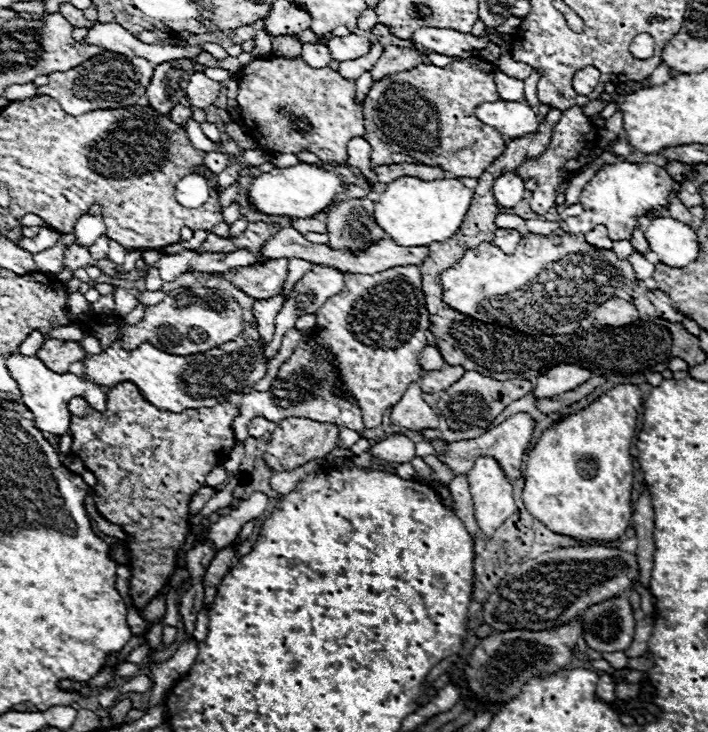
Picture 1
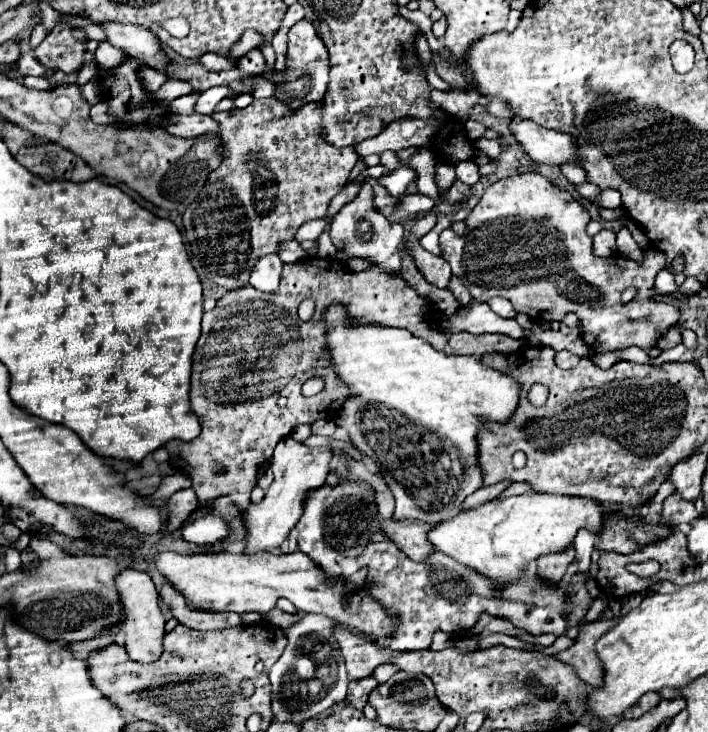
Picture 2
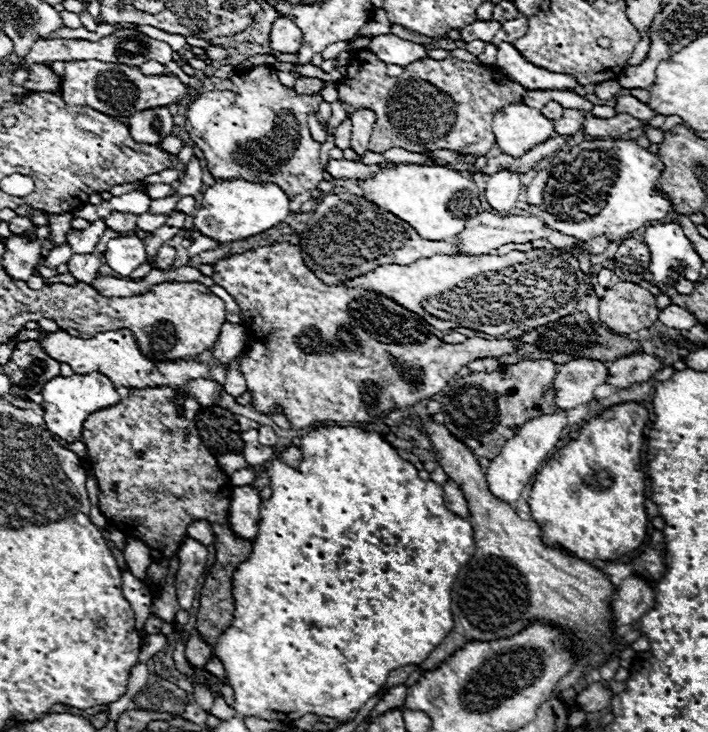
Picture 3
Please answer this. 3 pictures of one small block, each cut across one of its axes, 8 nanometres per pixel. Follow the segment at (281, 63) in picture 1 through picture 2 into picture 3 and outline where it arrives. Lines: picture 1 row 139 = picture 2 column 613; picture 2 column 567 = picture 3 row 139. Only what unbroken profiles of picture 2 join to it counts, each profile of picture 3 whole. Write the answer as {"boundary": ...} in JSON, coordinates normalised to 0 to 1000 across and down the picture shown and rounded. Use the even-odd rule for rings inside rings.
{"boundary":[[[362,90],[356,96],[333,98],[319,109],[288,109],[285,126],[266,148],[264,171],[268,175],[263,178],[268,191],[285,205],[291,230],[302,243],[342,243],[347,249],[367,251],[387,249],[410,270],[415,270],[429,260],[441,262],[455,246],[449,219],[452,199],[441,197],[438,175],[432,167],[435,156],[446,153],[452,139],[452,128],[421,131],[415,123],[404,123],[393,112],[384,90]],[[297,112],[305,122],[297,124]]]}

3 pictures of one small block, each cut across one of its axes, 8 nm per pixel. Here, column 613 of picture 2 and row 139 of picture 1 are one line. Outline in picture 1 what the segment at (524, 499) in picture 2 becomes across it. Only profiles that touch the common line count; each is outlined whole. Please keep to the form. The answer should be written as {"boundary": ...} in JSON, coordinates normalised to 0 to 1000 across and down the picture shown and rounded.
{"boundary":[[[684,139],[672,148],[672,158],[720,191],[754,183],[763,172],[763,161],[746,139]]]}

